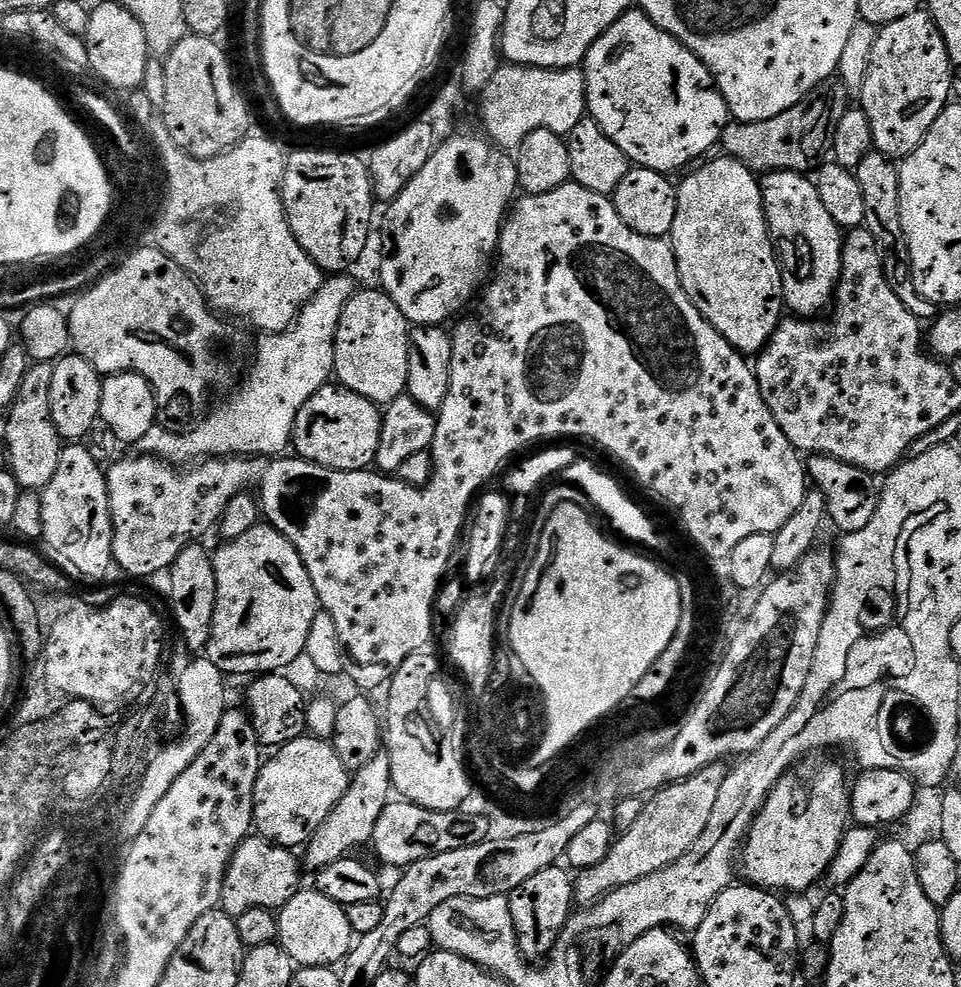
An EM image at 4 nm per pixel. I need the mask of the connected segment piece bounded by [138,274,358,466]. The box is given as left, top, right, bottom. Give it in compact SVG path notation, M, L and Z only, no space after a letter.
M332 274L325 279L323 286L312 301L296 316L285 332L273 332L261 335L260 345L255 345L254 359L235 390L220 405L217 403L205 415L204 419L186 432L171 432L159 426L152 428L140 439L138 448L141 453L158 456L169 464L188 466L209 458L226 456L243 456L245 458L280 458L289 451L294 430L294 418L298 418L298 410L310 402L310 398L324 384L333 379L336 370L336 331L342 318L342 310L346 310L346 302L358 291L357 285L352 285L351 275Z

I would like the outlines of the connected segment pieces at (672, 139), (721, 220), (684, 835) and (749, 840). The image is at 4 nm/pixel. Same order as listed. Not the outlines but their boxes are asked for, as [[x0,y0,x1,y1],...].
[[582,10,730,174],[670,158,786,358],[574,762,729,909],[742,764,850,894]]

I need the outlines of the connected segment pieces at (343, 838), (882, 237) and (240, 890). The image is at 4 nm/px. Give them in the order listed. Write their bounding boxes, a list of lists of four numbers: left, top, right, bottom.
[[303,750,393,870],[854,151,938,322],[219,834,301,917]]

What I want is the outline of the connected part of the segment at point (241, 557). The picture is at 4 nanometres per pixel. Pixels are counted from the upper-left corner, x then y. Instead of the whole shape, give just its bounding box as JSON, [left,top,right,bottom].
[206,522,321,678]

